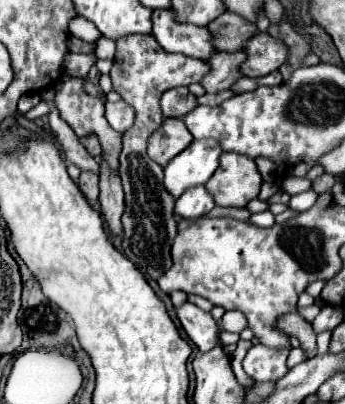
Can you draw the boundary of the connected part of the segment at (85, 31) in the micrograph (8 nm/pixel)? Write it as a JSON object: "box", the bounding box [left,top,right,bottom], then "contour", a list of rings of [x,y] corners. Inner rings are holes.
{"box":[69,17,101,43],"contour":[[[75,17],[71,23],[69,23],[69,31],[73,37],[79,37],[83,41],[89,41],[89,43],[95,43],[99,41],[101,37],[101,31],[95,29],[95,25],[83,17]]]}

